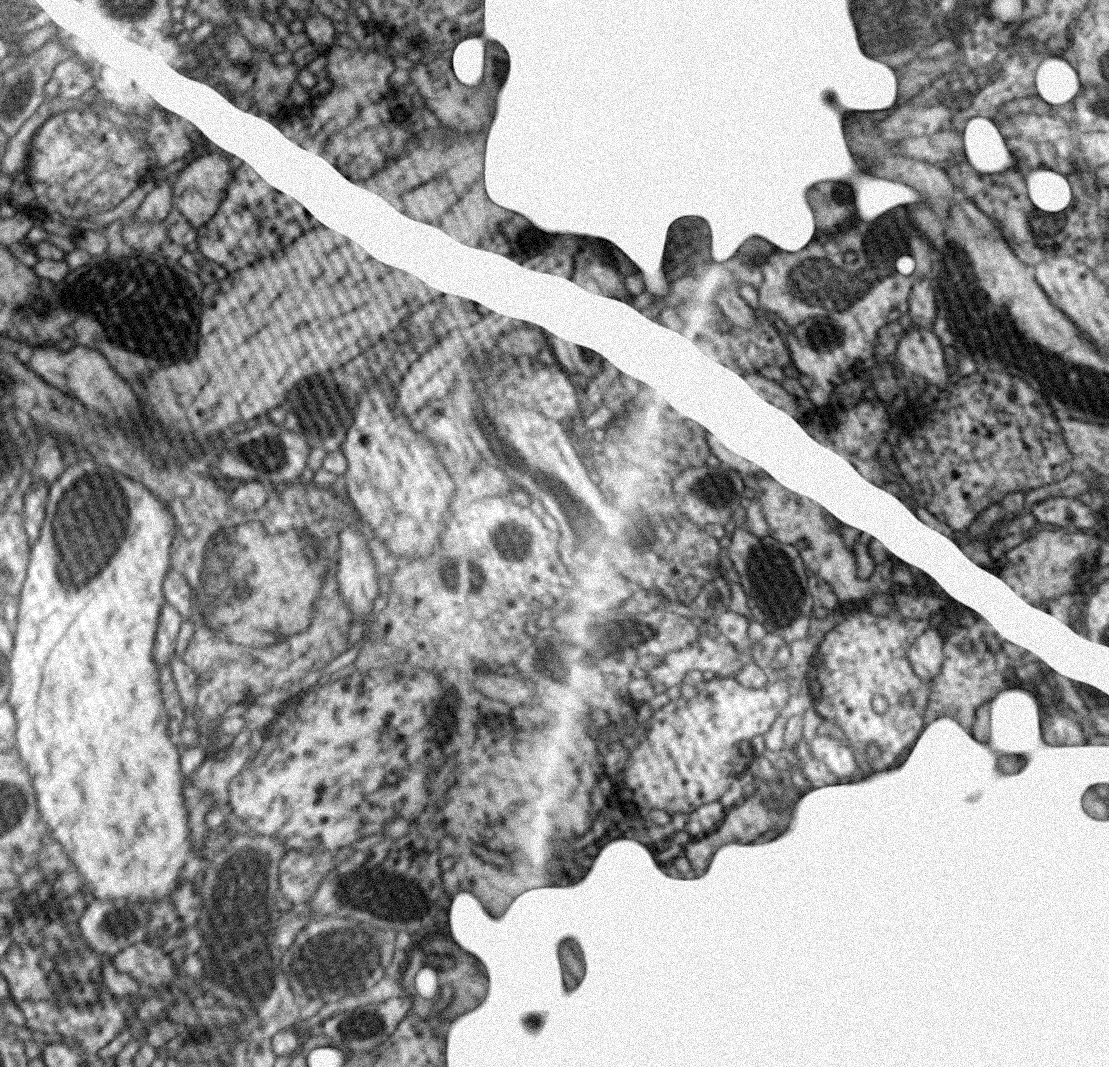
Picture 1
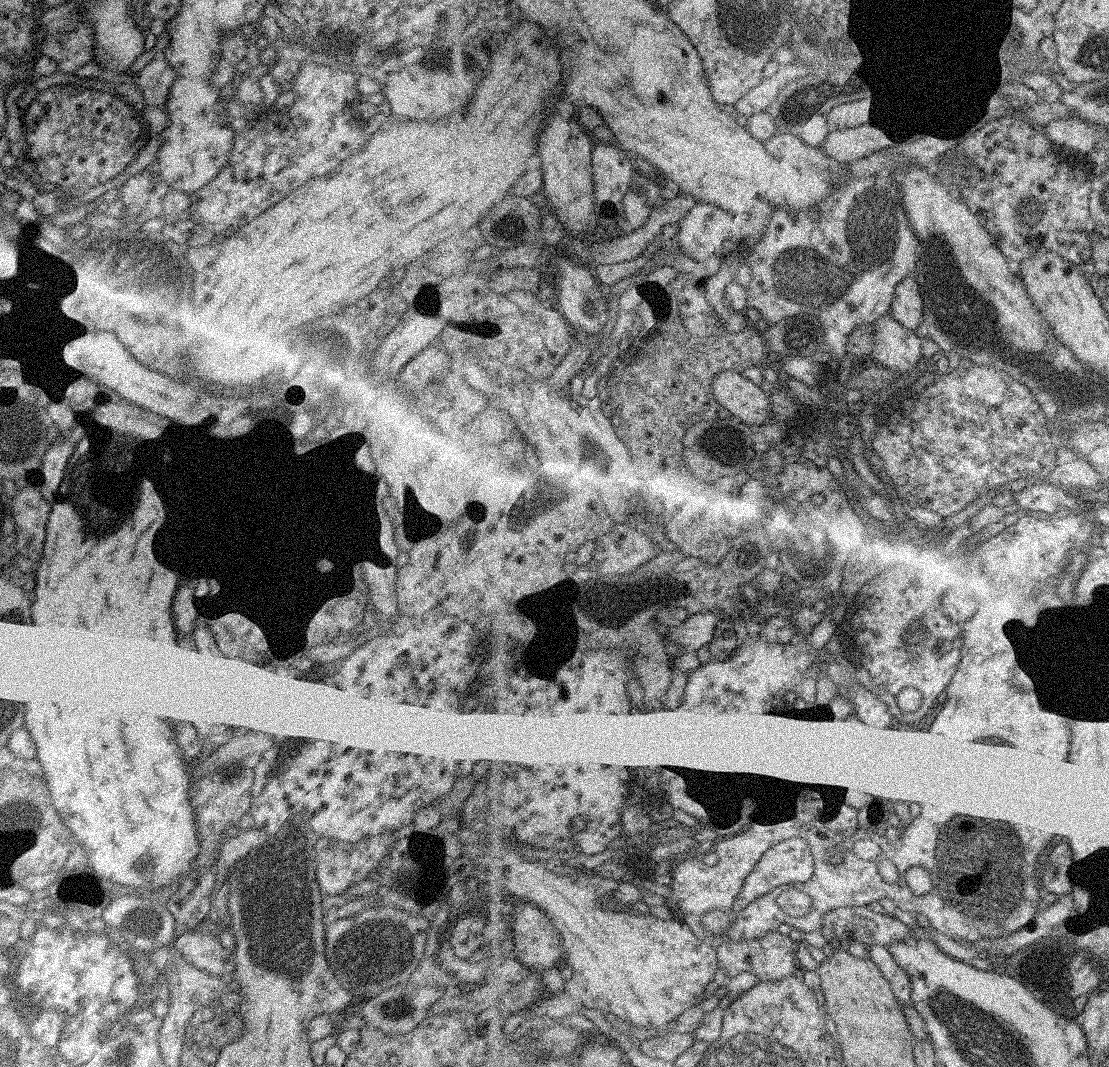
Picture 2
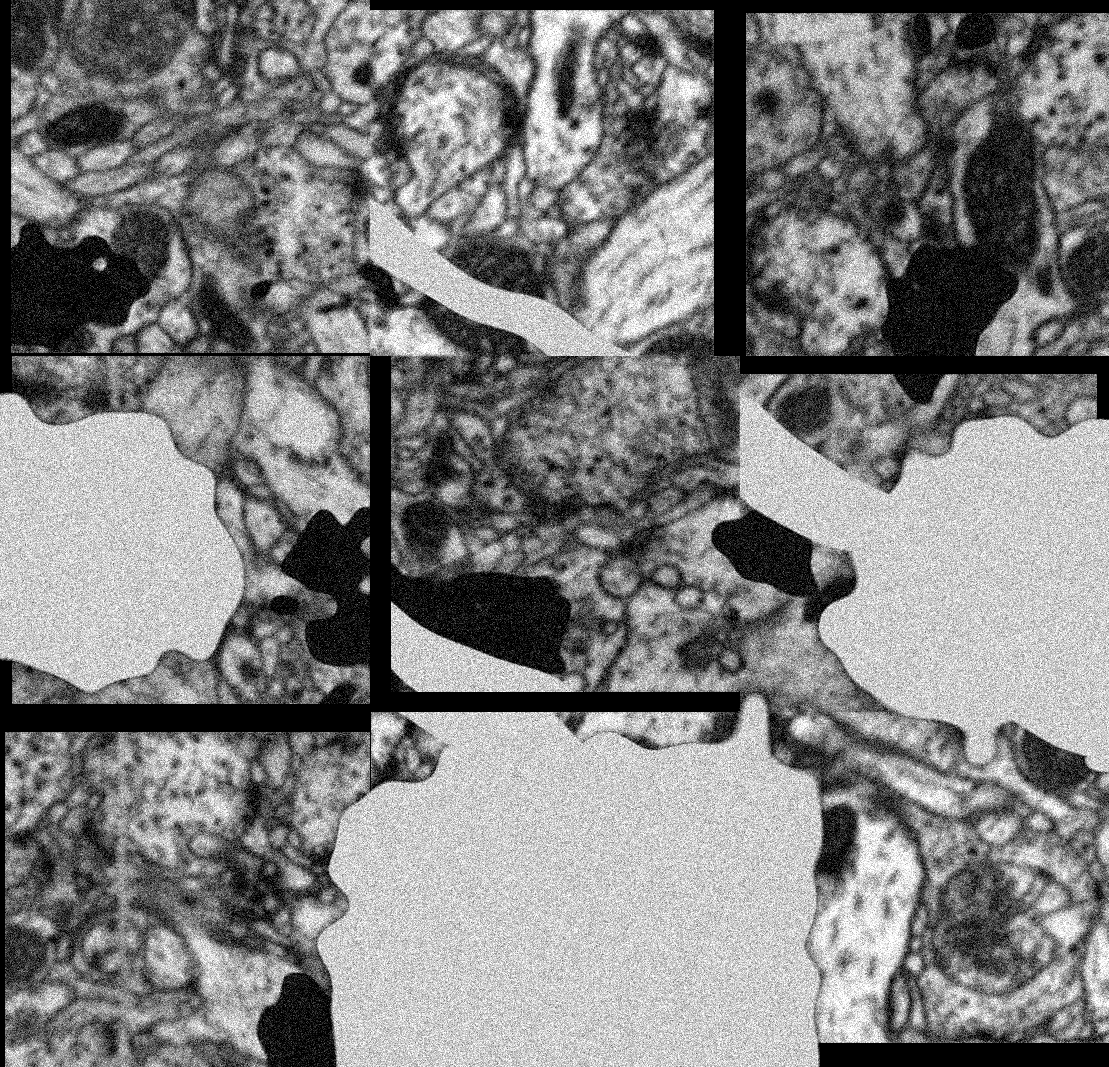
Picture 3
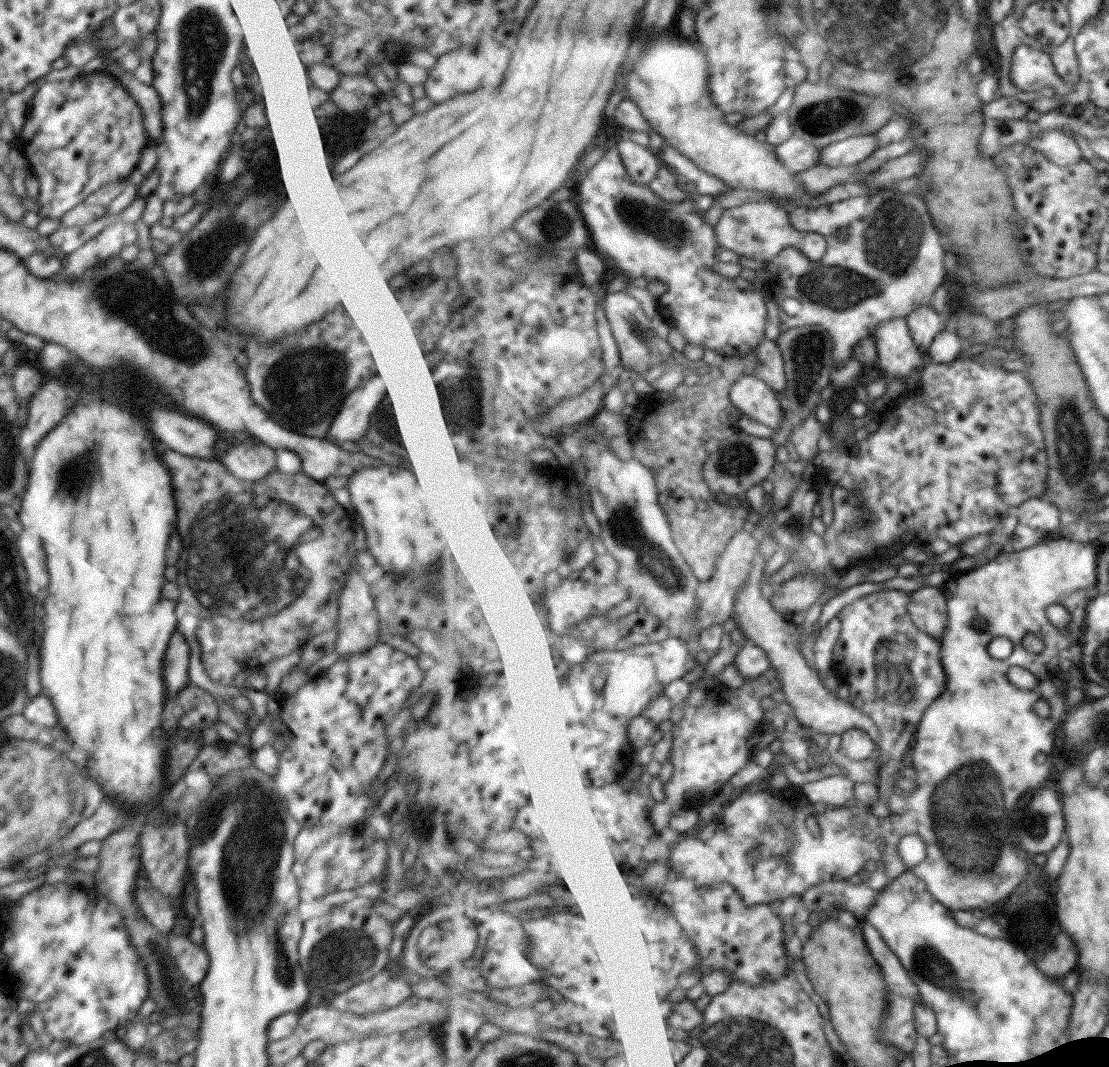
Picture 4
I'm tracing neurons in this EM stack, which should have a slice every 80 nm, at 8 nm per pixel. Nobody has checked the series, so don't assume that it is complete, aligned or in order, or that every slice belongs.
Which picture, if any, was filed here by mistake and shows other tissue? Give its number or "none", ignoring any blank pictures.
none

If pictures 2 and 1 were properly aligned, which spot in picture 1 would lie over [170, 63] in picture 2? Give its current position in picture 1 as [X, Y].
[198, 61]

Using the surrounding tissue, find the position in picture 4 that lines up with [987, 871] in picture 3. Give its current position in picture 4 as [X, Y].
[235, 504]

